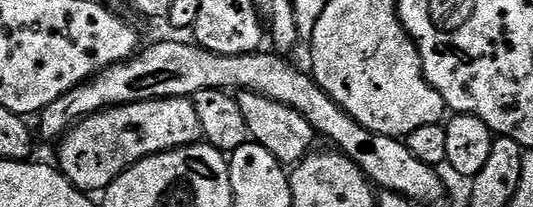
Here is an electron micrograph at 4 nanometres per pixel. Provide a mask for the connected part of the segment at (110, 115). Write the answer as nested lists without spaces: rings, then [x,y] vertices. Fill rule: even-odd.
[[[187,97],[114,105],[77,121],[59,142],[58,168],[77,189],[103,191],[143,157],[195,145],[203,138],[198,111]]]

